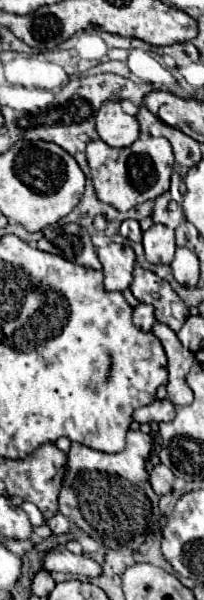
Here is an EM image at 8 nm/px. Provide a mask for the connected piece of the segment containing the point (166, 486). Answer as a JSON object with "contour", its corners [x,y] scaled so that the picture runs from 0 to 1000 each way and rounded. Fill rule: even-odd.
{"contour":[[[765,775],[735,788],[735,805],[745,805],[745,815],[775,822],[775,825],[814,825],[843,818],[843,808],[853,808],[853,788],[814,778],[814,775]]]}

